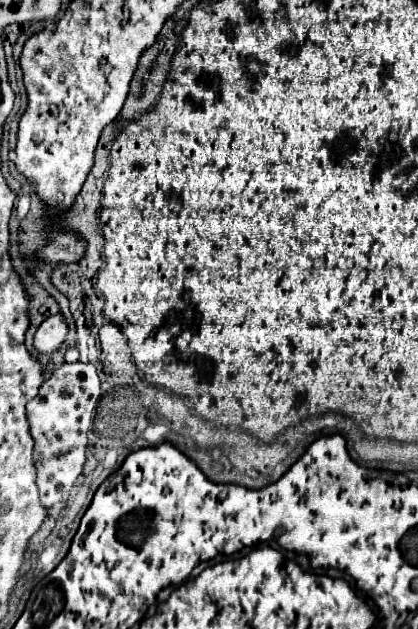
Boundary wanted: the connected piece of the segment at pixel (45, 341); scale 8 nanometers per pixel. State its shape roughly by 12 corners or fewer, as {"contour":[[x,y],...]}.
{"contour":[[62,314],[46,318],[34,334],[38,354],[56,354],[68,336]]}

